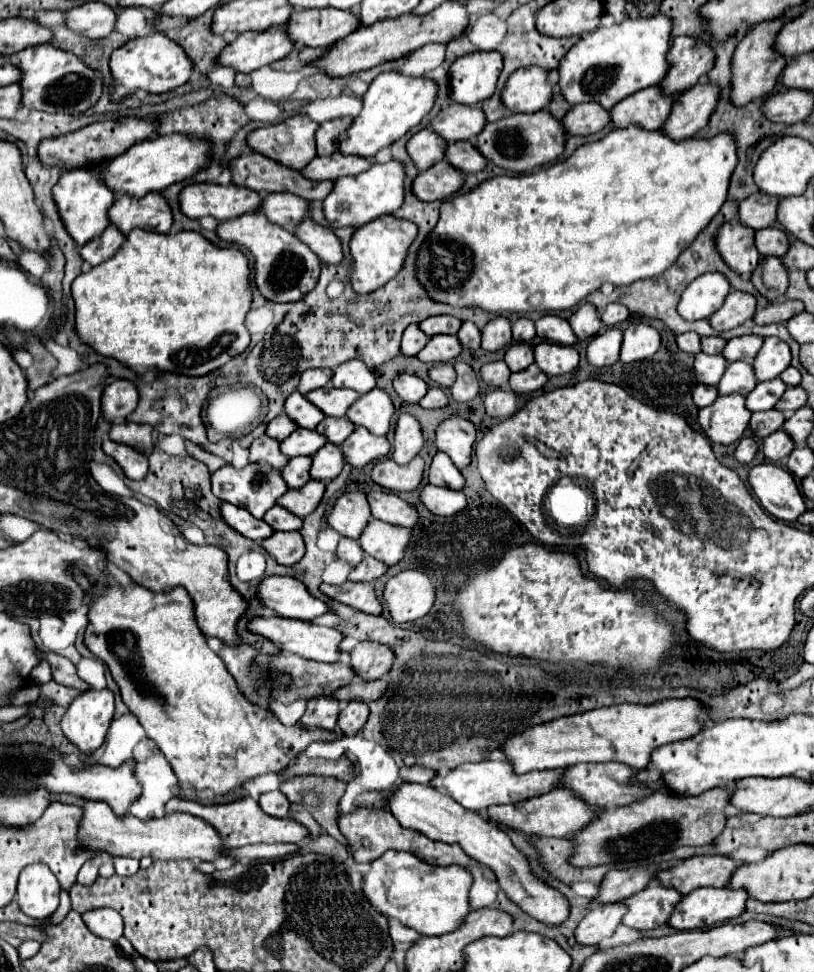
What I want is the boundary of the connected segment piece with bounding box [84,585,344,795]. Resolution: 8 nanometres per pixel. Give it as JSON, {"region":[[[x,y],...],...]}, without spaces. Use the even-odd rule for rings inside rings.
{"region":[[[112,585],[106,595],[100,595],[90,603],[90,625],[86,629],[84,643],[108,665],[114,681],[120,687],[124,703],[138,717],[146,735],[168,759],[180,787],[190,783],[196,791],[210,789],[216,795],[226,795],[258,775],[284,771],[290,761],[298,757],[310,743],[334,741],[344,735],[340,731],[302,727],[300,723],[288,727],[280,723],[272,711],[250,703],[238,689],[234,677],[226,671],[224,661],[208,647],[206,637],[196,623],[194,601],[182,587],[176,587],[166,595],[148,591],[140,585],[134,585],[130,593],[124,593],[122,587]]]}

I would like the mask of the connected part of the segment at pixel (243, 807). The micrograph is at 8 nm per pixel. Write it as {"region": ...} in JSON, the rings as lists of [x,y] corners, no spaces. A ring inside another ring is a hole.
{"region":[[[174,797],[168,801],[166,809],[168,809],[168,813],[170,811],[184,811],[184,813],[196,815],[200,819],[206,819],[222,835],[226,849],[234,849],[234,847],[242,847],[242,845],[250,845],[250,843],[300,843],[302,839],[310,837],[310,831],[302,823],[288,819],[288,817],[276,819],[276,817],[264,813],[260,809],[258,801],[254,801],[252,797],[244,797],[244,799],[228,803],[228,805],[212,805],[212,807],[204,807],[204,805],[198,805],[194,801]]]}

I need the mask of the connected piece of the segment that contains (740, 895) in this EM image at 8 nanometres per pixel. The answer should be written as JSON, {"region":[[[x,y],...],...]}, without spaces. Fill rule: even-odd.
{"region":[[[702,887],[688,893],[674,909],[668,925],[688,929],[708,929],[744,913],[748,893],[730,887]]]}

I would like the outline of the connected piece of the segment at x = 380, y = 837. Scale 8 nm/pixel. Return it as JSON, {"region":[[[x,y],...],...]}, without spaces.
{"region":[[[356,807],[352,813],[340,813],[338,825],[350,843],[354,861],[358,861],[358,863],[364,863],[364,861],[370,863],[372,859],[378,859],[380,855],[384,855],[388,849],[396,849],[396,851],[410,851],[416,857],[420,857],[422,861],[432,863],[432,865],[454,865],[454,863],[462,865],[462,867],[476,865],[474,859],[470,859],[458,845],[432,841],[426,835],[420,835],[420,831],[412,831],[412,829],[402,827],[388,809]]]}

